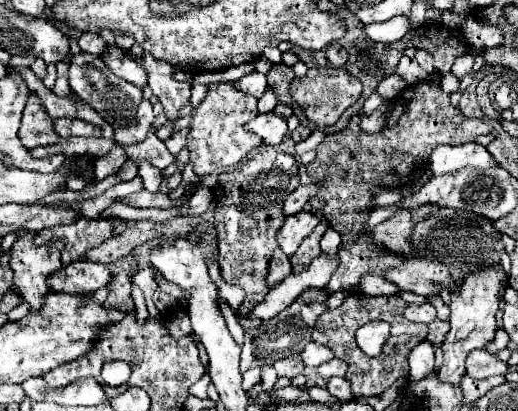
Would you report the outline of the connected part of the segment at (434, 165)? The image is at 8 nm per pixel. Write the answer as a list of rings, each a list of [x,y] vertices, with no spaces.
[[[464,143],[464,145],[454,145],[454,147],[438,145],[428,159],[428,167],[432,169],[434,175],[446,175],[462,167],[488,169],[490,165],[496,165],[496,161],[490,157],[488,149],[478,143]]]

